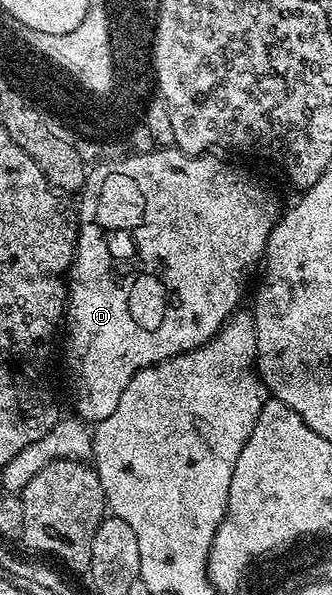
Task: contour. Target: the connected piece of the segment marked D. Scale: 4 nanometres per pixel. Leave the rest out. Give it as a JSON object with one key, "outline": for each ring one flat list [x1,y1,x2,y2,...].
{"outline":[[168,145,141,154,129,153,124,157,101,161,88,168,85,185,79,195,81,208,78,206,75,211,77,251,73,255,73,264,69,267,67,276,67,314,63,320,63,339,65,335,65,367,73,378,74,389,77,390,76,414,90,424,102,423,104,419,111,417,111,413,115,413,115,405,119,405,123,389,127,389,137,371,193,351,213,338,230,315,238,310,241,287,248,285,253,270,256,267,258,270,259,264,264,260,269,234,273,231,273,224,279,219,277,213,273,214,277,205,267,190,257,183,249,183,247,176,233,175,229,167,217,167,217,157,213,153,185,155,176,146]]}

